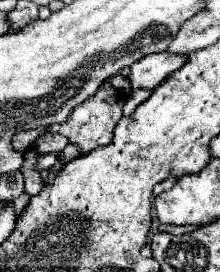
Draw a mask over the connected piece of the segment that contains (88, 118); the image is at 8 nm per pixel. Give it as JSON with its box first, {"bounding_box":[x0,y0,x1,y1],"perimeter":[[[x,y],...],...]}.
{"bounding_box":[19,83,125,153],"perimeter":[[[103,83],[93,97],[89,97],[79,107],[75,107],[75,111],[69,115],[67,123],[53,125],[49,129],[33,129],[33,131],[19,133],[19,151],[25,153],[39,135],[43,135],[45,131],[53,131],[53,133],[65,135],[69,139],[69,143],[75,143],[79,147],[81,153],[89,153],[89,151],[93,151],[93,149],[97,149],[101,145],[107,145],[111,141],[113,129],[115,129],[115,125],[119,123],[119,119],[123,115],[123,105],[125,105],[125,95],[119,93],[111,83]]]}

